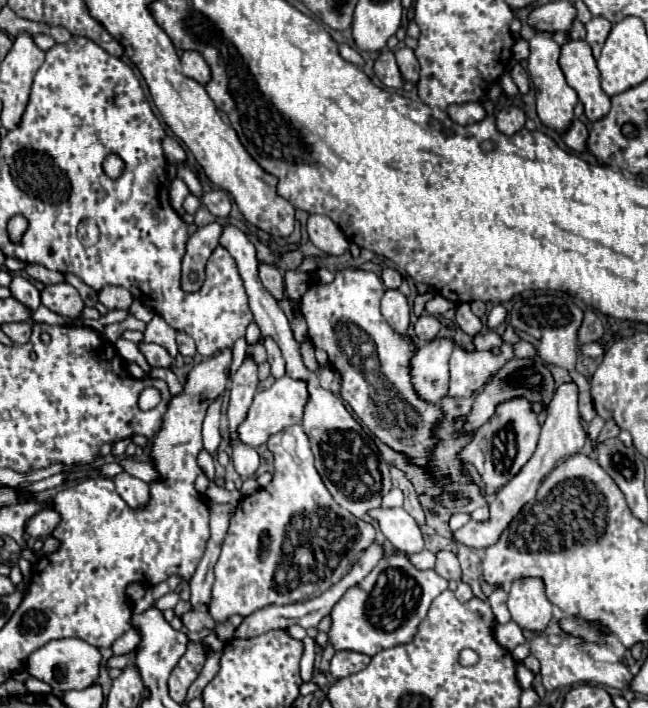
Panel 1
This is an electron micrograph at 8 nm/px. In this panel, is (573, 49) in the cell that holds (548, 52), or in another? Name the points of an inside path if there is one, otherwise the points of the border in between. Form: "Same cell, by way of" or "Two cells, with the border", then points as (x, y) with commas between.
Two cells, with the border (560, 46), (560, 57), (558, 58), (558, 64), (560, 64), (560, 68), (564, 73), (564, 78), (566, 79), (566, 82), (576, 91), (579, 101)

